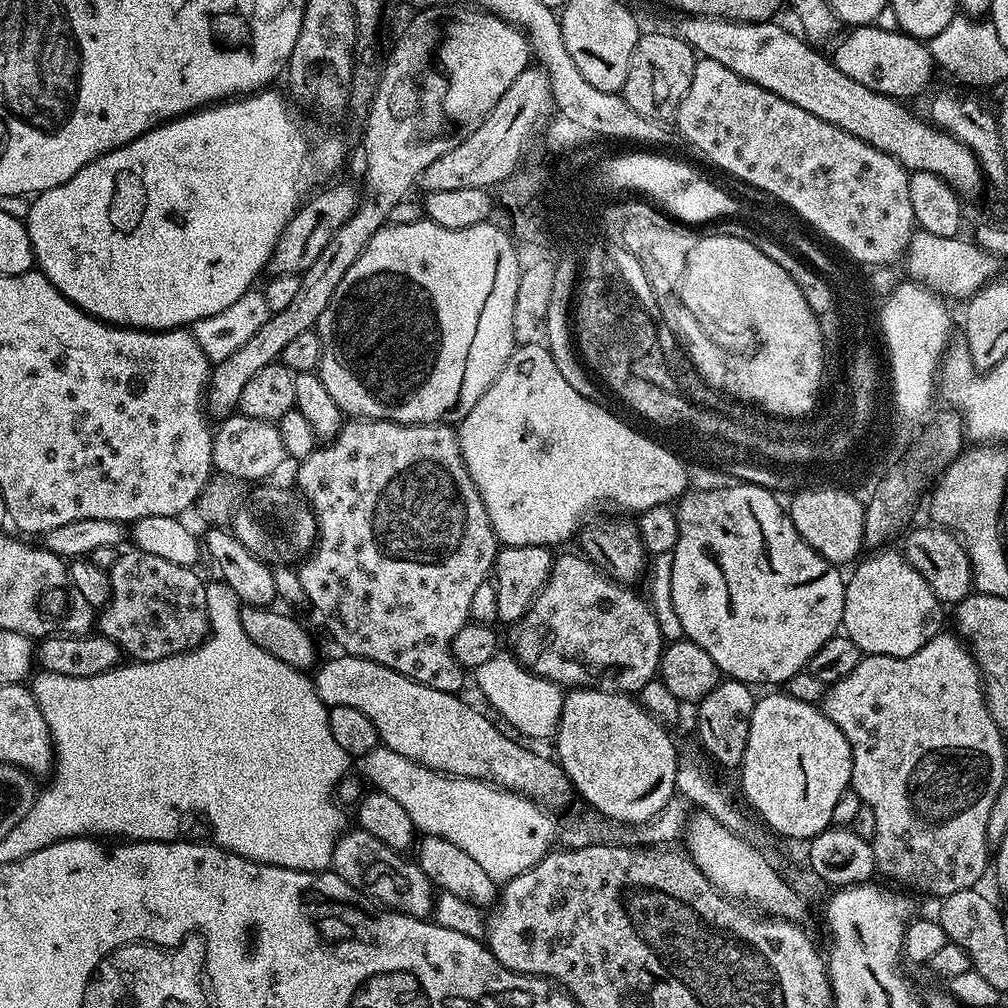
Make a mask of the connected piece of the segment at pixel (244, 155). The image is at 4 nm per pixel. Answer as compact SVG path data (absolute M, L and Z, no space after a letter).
M261 90L239 98L229 98L211 106L197 108L187 116L177 116L175 120L157 124L149 132L143 132L121 148L90 162L85 168L78 170L74 178L62 182L62 186L54 186L39 193L29 203L26 217L35 267L44 273L46 279L66 299L74 302L74 306L94 318L116 325L117 328L183 328L210 314L218 314L218 310L226 310L226 306L238 302L238 298L242 298L242 294L246 294L255 285L252 283L259 278L260 271L269 267L273 250L304 201L321 186L327 185L333 179L331 176L346 164L342 137L335 136L332 132L308 128L307 122L288 105L289 97L272 91Z

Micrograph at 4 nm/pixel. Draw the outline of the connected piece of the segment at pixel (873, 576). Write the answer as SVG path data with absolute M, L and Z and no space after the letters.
M892 550L873 551L851 569L852 577L849 575L844 585L842 632L860 647L861 653L902 658L922 650L942 631L945 609L903 551L888 551Z

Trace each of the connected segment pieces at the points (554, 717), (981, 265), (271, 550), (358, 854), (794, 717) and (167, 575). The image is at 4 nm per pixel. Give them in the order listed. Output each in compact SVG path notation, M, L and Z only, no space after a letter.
M499 652L485 665L474 670L476 682L491 706L514 728L521 737L538 740L553 739L560 728L565 693L552 680L529 672L511 653Z
M917 231L906 253L908 272L912 275L909 277L915 283L924 284L941 294L957 296L960 302L967 301L969 296L985 288L991 280L997 279L999 272L996 271L1001 261L971 239L964 239L960 236L938 238L938 234Z
M260 486L256 493L249 495L247 499L245 499L244 503L241 505L239 509L236 511L236 515L232 517L232 521L230 523L231 531L235 532L236 537L238 538L238 542L242 542L242 546L246 546L246 550L250 550L250 554L252 556L256 556L259 560L263 560L265 564L269 566L275 566L280 564L287 564L291 566L296 566L301 563L311 553L312 549L316 546L316 516L312 513L312 509L307 500L304 499L303 496L300 495L299 491L293 490L291 487L288 488L264 488L268 486Z
M348 830L336 843L331 871L350 886L354 886L354 890L385 909L405 912L407 916L431 917L434 912L434 886L428 881L417 861L412 858L407 860L408 858L407 855L388 848L386 842L378 842L374 834Z
M772 690L769 696L761 695L757 699L754 706L754 714L750 718L750 738L746 742L746 754L744 761L740 763L738 775L740 775L740 788L744 791L744 796L748 799L748 804L777 832L780 836L786 836L789 841L796 839L811 840L813 836L818 835L822 830L826 830L832 824L832 815L834 814L834 805L837 804L838 798L842 798L842 794L849 791L852 783L852 751L850 750L850 742L846 742L846 738L842 734L842 730L838 730L838 726L834 726L834 722L830 722L830 718L824 716L823 711L815 704L807 704L806 702L798 702L798 698L789 696L780 690Z
M121 551L110 570L112 597L99 613L99 635L118 642L129 661L141 664L191 652L210 635L205 581L200 580L199 571L174 566L154 554L131 551Z

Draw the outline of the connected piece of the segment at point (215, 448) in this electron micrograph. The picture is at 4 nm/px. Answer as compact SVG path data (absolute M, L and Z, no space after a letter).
M233 414L219 421L212 436L212 466L217 473L230 475L238 480L264 482L267 476L272 476L284 460L289 459L286 446L282 446L282 434L273 421L259 420Z

